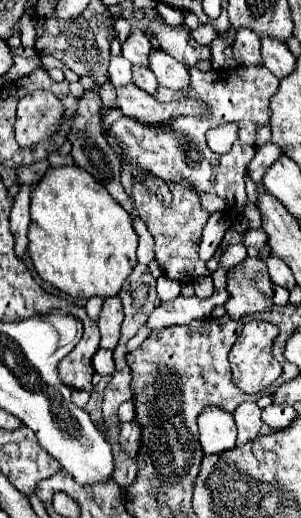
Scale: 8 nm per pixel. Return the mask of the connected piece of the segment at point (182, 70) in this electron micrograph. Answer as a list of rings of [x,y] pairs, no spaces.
[[[152,51],[148,59],[150,59],[150,69],[154,71],[162,87],[174,91],[186,91],[190,87],[190,73],[180,61],[166,55],[164,51]]]

